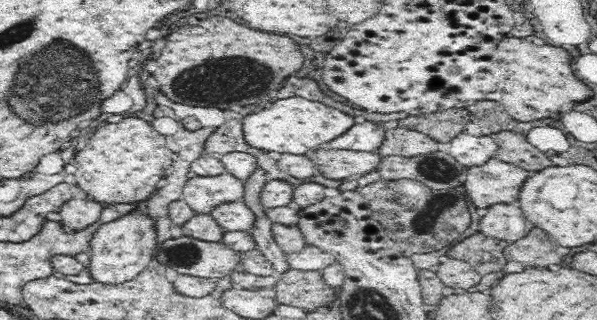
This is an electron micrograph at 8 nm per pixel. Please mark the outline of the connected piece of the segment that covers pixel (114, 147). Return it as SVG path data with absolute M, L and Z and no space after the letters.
M123 116L118 123L101 122L93 132L84 148L74 154L70 169L77 178L77 184L98 202L145 201L172 169L175 155L168 148L166 135L162 135L144 119Z

